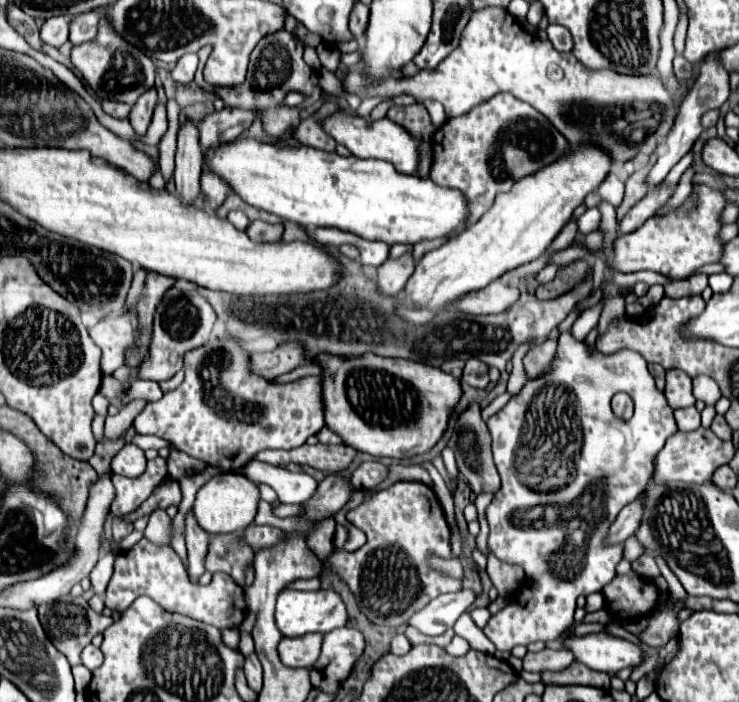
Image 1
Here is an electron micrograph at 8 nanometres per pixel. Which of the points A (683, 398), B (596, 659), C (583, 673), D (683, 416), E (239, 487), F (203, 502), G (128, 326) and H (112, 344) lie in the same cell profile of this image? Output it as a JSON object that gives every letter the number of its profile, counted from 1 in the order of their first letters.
{"A":1,"B":2,"C":3,"D":4,"E":5,"F":5,"G":6,"H":6}

